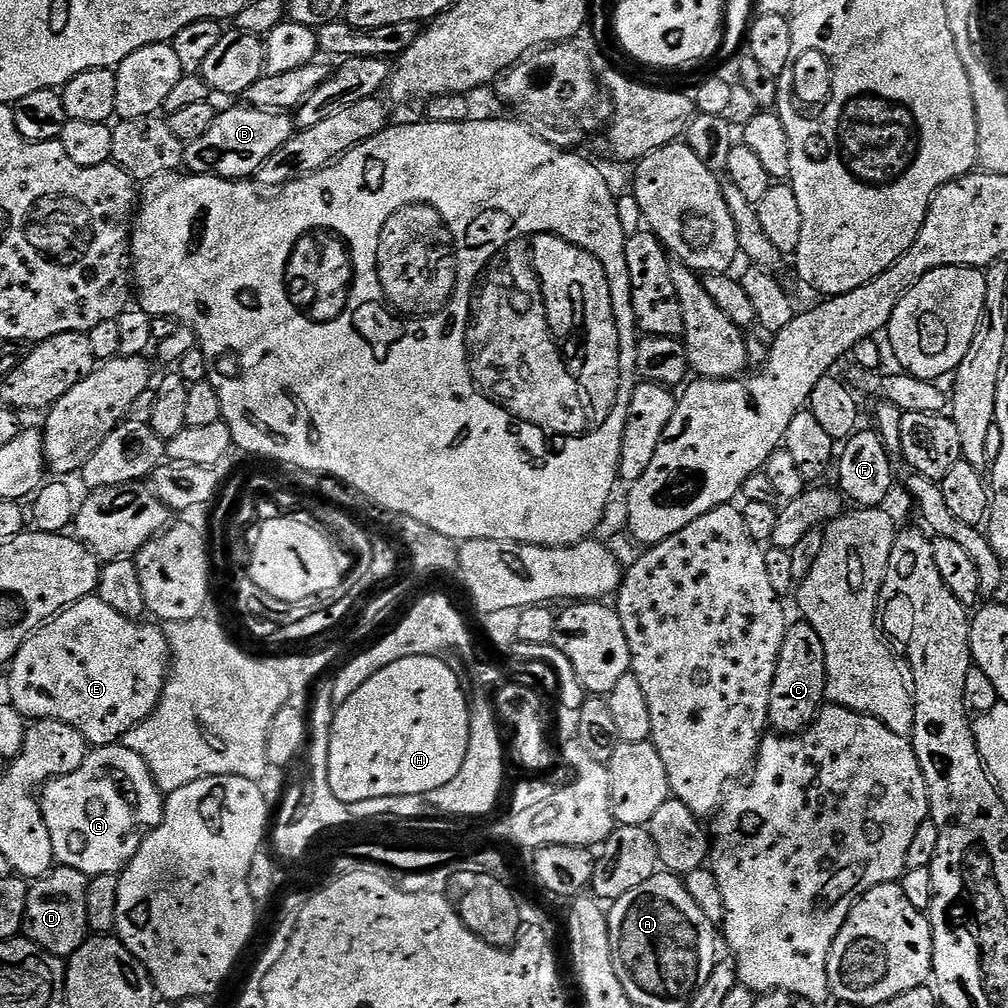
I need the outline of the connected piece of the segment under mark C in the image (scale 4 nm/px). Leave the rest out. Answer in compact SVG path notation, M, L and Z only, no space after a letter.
M807 622L799 623L789 623L786 634L782 638L782 650L778 654L774 682L770 686L768 722L780 734L795 734L804 731L816 720L820 709L826 704L828 671L822 638L818 638L818 630L814 630L814 626L810 626Z

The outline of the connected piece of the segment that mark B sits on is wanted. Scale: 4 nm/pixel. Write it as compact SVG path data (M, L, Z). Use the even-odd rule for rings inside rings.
M239 106L229 112L221 111L216 117L214 126L202 134L184 149L183 167L189 173L198 176L220 176L224 180L248 180L255 177L260 167L291 138L294 131L294 120L283 112L263 112L257 108Z

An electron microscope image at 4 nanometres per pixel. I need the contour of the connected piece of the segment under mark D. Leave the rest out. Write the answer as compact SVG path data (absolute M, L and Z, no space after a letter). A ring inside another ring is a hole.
M63 866L53 867L28 889L23 935L50 954L67 958L75 954L89 939L90 929L86 918L86 894L89 877L78 870Z

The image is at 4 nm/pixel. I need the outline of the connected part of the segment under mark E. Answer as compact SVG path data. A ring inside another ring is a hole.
M95 594L74 602L69 608L65 608L60 615L53 616L47 624L33 632L30 638L26 638L26 642L22 642L22 646L16 651L16 656L12 659L10 667L7 669L7 671L9 670L7 699L29 721L57 720L58 722L66 722L70 726L74 726L78 730L78 734L82 734L89 745L103 746L121 743L124 736L130 730L134 730L134 726L138 726L158 706L160 695L164 692L164 684L168 681L168 673L170 671L170 649L165 629L155 623L152 623L153 625L144 623L118 614L118 610L106 606L106 602L102 602L99 596Z

